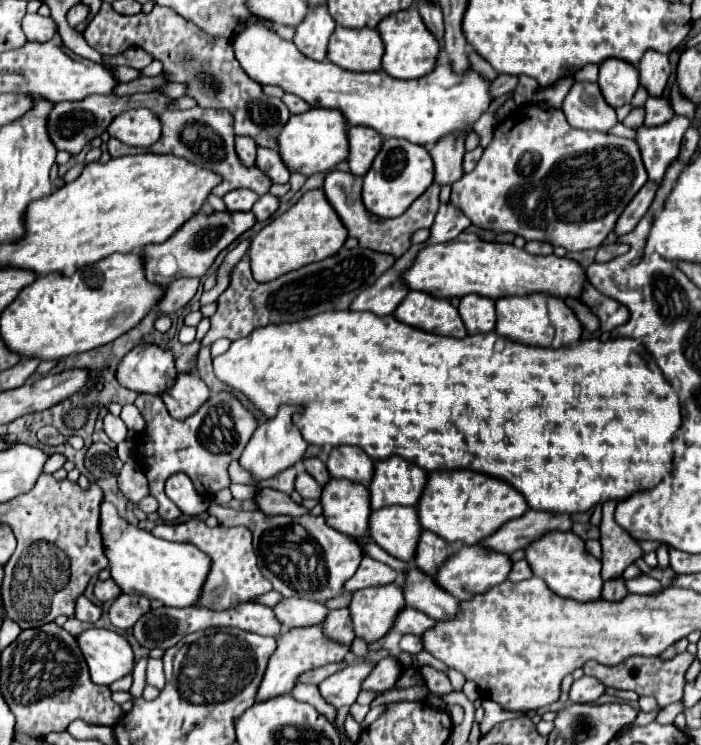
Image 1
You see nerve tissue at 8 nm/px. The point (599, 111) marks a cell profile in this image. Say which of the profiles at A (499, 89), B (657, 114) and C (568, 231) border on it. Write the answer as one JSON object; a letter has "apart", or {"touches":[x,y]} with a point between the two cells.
{"A":"apart","B":"apart","C":{"touches":[577,127]}}

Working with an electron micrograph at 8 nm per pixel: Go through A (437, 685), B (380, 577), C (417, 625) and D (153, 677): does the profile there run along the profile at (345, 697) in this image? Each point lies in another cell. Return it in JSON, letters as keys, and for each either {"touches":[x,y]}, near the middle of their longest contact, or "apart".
{"A":"apart","B":"apart","C":"apart","D":"apart"}

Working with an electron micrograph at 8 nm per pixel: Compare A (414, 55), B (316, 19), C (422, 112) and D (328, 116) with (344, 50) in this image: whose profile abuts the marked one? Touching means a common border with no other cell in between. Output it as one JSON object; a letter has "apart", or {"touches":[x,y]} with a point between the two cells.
{"A":{"touches":[383,46]},"B":{"touches":[328,41]},"C":{"touches":[351,70]},"D":"apart"}

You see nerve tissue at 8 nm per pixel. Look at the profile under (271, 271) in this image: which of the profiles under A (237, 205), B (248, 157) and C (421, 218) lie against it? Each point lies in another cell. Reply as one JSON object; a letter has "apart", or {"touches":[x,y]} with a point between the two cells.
{"A":"apart","B":"apart","C":{"touches":[335,211]}}

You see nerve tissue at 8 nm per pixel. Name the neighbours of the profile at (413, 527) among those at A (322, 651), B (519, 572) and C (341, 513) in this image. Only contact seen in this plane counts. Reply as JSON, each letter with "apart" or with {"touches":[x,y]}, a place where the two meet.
{"A":"apart","B":"apart","C":{"touches":[368,525]}}

